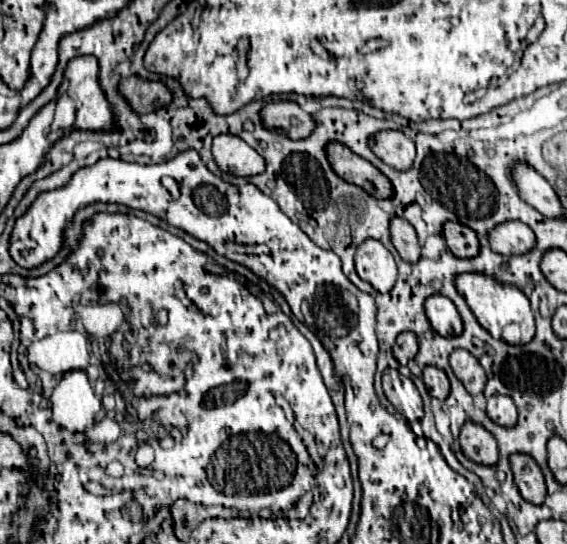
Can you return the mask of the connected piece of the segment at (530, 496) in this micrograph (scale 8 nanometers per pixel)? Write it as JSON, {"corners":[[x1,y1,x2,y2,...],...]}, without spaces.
{"corners":[[513,454,509,460,511,460,515,484,521,496,531,504,543,504,547,496,547,488,545,488,543,474,539,466,535,464,535,460,527,454]]}

